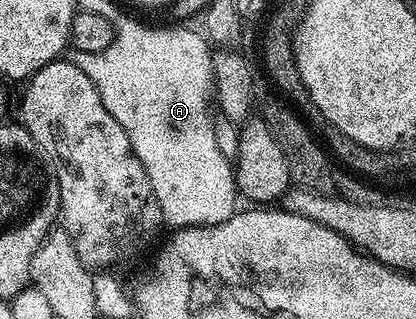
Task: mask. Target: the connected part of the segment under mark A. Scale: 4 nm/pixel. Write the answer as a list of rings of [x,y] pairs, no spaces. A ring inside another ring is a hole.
[[[137,19],[131,23],[115,23],[115,34],[111,45],[107,45],[107,49],[103,49],[99,53],[73,51],[71,61],[76,67],[83,69],[83,73],[87,73],[87,77],[91,77],[91,81],[95,85],[107,113],[111,113],[111,117],[115,117],[115,121],[119,121],[119,125],[123,125],[123,133],[127,133],[127,141],[131,141],[131,149],[135,153],[135,157],[139,157],[139,161],[151,181],[151,189],[155,189],[155,197],[159,201],[162,220],[168,226],[170,223],[170,228],[173,229],[178,227],[210,227],[216,223],[227,221],[238,210],[237,199],[239,200],[239,192],[235,178],[235,167],[231,160],[225,157],[222,150],[218,148],[213,127],[215,119],[213,115],[209,116],[209,101],[211,105],[211,100],[215,95],[213,55],[211,54],[210,44],[200,30],[192,31],[191,28],[187,27],[189,25],[173,26],[177,27],[148,27],[143,21]]]

